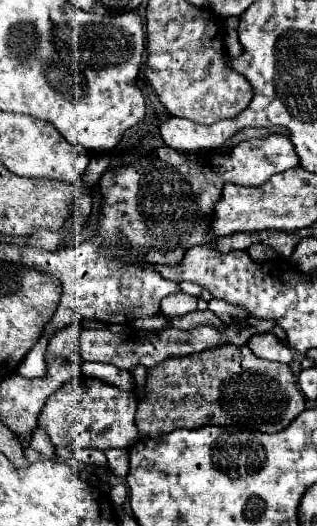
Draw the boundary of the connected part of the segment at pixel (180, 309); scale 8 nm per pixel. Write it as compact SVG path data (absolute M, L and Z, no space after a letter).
M187 293L167 295L161 301L161 312L167 317L183 317L195 309L197 309L197 297L187 295Z

